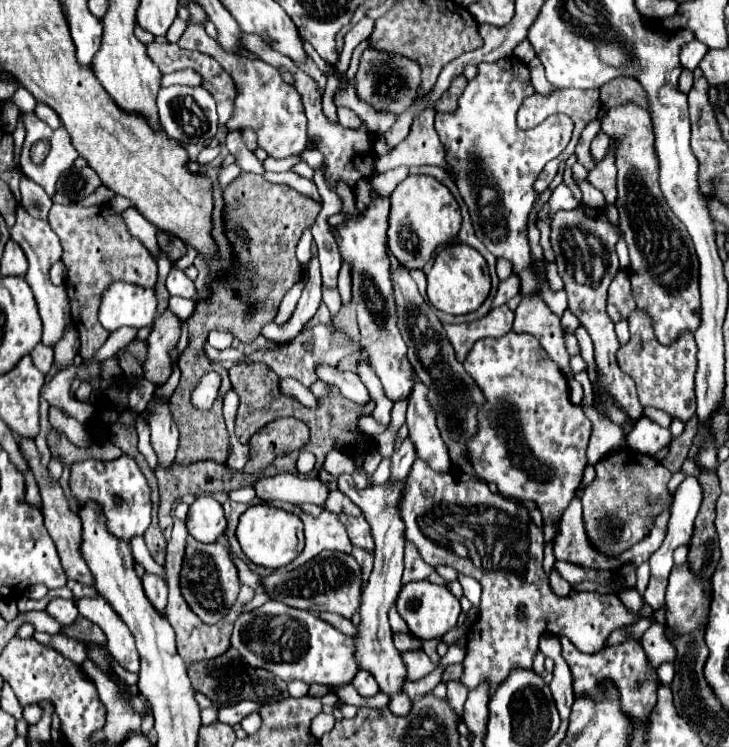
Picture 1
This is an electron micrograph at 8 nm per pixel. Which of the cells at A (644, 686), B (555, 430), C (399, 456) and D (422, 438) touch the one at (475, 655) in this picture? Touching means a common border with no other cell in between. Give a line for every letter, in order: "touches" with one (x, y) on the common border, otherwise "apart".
A: touches (578, 648)
B: touches (543, 535)
C: touches (410, 470)
D: touches (432, 469)

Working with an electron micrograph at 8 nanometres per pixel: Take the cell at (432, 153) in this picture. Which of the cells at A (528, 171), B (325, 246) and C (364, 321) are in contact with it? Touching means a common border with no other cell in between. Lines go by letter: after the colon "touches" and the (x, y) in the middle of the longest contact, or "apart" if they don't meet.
A: touches (443, 147)
B: apart
C: touches (375, 164)

